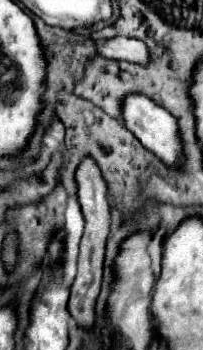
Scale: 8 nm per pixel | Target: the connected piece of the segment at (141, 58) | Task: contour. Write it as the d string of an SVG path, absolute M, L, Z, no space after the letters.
M115 36L97 42L97 54L113 60L129 60L135 64L145 64L145 60L149 60L145 42L127 36Z

